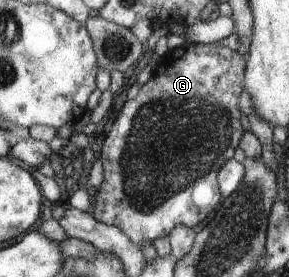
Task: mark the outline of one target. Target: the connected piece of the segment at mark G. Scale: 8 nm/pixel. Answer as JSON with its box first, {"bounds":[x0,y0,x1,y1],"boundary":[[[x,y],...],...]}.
{"bounds":[91,43,246,250],"boundary":[[[184,43],[183,45],[168,50],[168,52],[159,58],[155,67],[153,78],[147,84],[139,84],[136,82],[129,88],[127,92],[127,100],[123,104],[123,108],[117,114],[111,131],[107,134],[102,145],[101,159],[103,163],[103,184],[99,190],[93,195],[93,208],[91,210],[95,220],[108,224],[117,228],[119,232],[125,232],[125,236],[129,236],[129,240],[142,250],[144,240],[152,242],[160,236],[169,236],[173,227],[183,225],[195,229],[195,224],[203,223],[207,216],[211,216],[211,212],[217,208],[217,204],[221,202],[219,194],[219,170],[223,168],[225,162],[233,159],[233,152],[239,146],[239,140],[243,137],[243,128],[241,128],[241,109],[240,96],[244,92],[244,71],[246,68],[246,60],[244,55],[238,51],[233,51],[220,43],[213,44],[200,43]]]}

